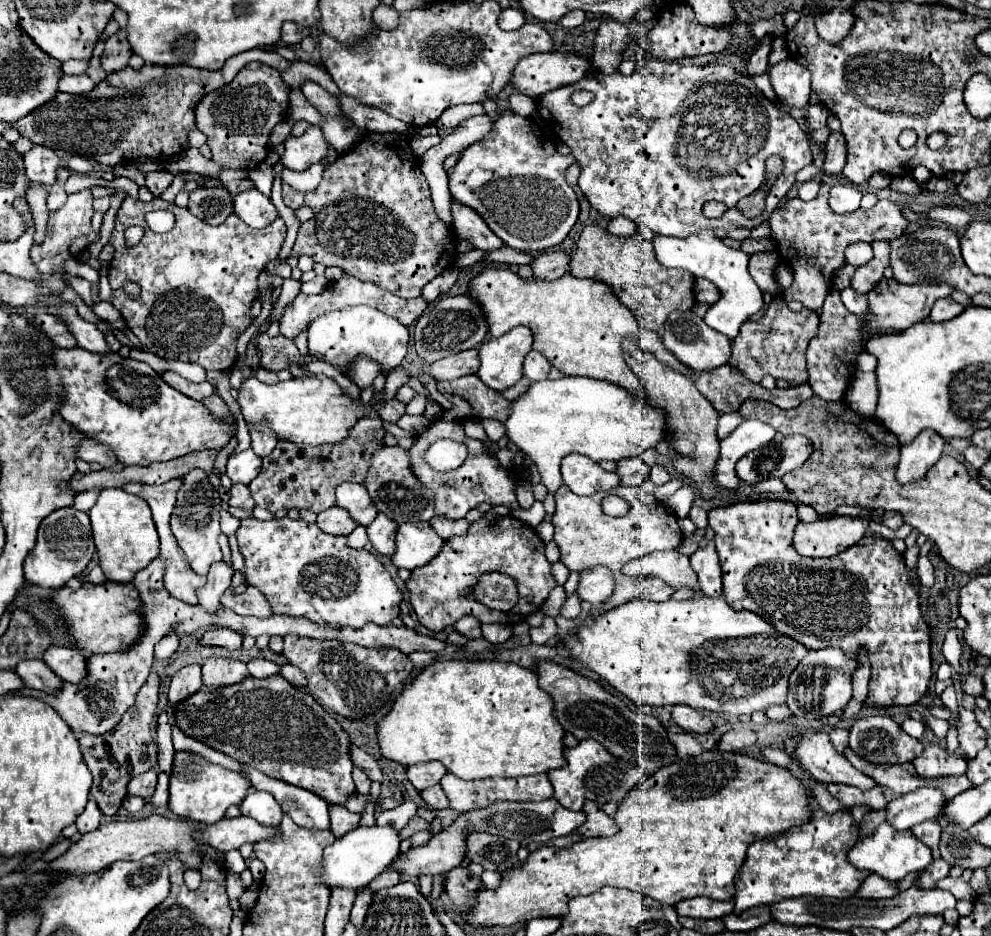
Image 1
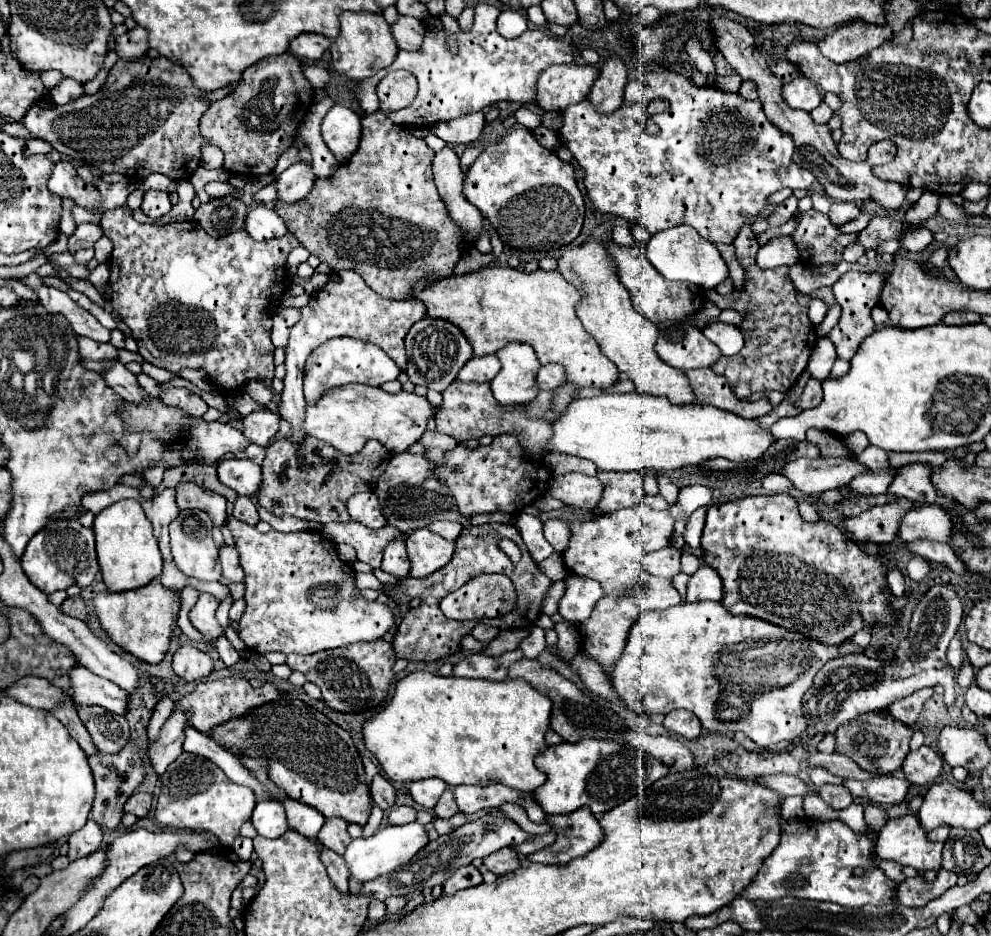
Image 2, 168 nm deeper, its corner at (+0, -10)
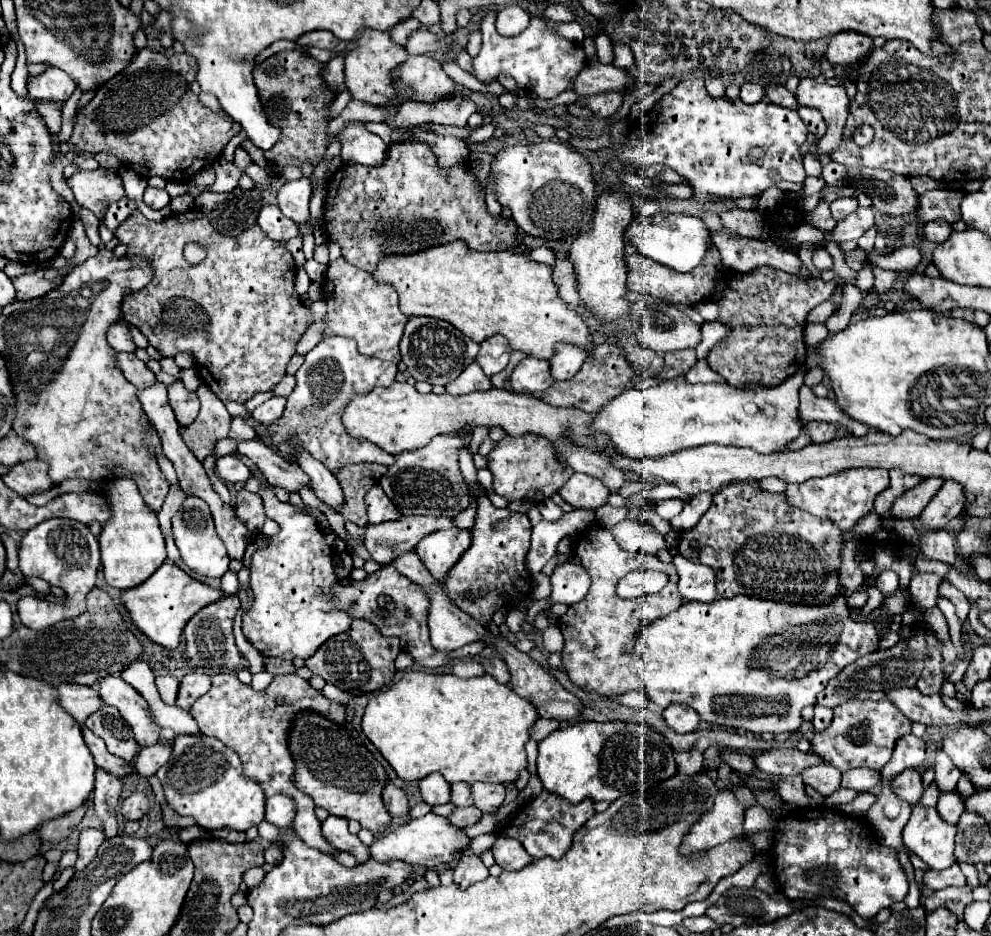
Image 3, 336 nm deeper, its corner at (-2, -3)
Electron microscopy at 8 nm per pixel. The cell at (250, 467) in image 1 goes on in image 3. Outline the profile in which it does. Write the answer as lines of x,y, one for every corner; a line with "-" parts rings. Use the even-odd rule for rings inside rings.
226,455
220,457
216,461
216,471
220,475
220,479
224,479
226,483
246,483
246,479
250,477
250,469
234,455

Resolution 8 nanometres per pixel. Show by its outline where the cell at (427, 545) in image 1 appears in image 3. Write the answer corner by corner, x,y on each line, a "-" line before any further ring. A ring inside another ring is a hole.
450,527
424,537
416,547
416,553
436,581
446,581
448,571
470,547
470,543
472,543
470,531

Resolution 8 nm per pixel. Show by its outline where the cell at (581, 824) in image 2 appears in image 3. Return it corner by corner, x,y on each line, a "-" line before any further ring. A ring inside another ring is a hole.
542,791
538,797
534,797
530,803
526,803
508,825
500,829
500,837
514,837
518,839
524,849
534,857
552,857
560,859
570,847
574,833
594,815
594,801
584,799
580,803
568,803
566,799
560,799
558,795
552,795
550,791

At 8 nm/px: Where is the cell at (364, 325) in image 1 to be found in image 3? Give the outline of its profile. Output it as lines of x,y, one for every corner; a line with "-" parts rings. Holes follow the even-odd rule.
326,335
306,355
304,365
298,369
296,387
288,397
282,417
276,423
264,427
278,451
290,461
296,461
296,453
308,451
332,473
352,463
380,463
390,467
396,461
394,455
386,453
374,443
368,443
366,439
350,439
342,425
342,413
352,395
364,395
374,387
390,387
394,383
396,371
396,363
392,361
360,355
354,339

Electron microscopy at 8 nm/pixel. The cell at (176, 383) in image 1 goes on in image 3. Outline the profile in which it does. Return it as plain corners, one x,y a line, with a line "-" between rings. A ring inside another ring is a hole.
176,381
168,387
168,399
170,399
170,405
174,409
174,415
180,427
188,427
196,419
198,409
200,409
198,395
186,391
186,387
180,381

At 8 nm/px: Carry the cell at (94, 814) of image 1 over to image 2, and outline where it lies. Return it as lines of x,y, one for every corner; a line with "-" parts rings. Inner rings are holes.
90,818
78,832
70,834
68,844
70,844
70,850
68,850
70,860
88,856
90,852
94,852
102,846
102,828

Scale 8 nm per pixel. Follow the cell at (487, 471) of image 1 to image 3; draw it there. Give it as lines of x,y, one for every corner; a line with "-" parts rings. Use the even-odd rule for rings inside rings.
504,435
502,441
492,449
488,455
488,469
494,475
494,491
508,501
520,501
520,499
534,499
534,503
552,497
574,473
570,467
564,467
560,463
560,455
556,455
550,441
526,435
522,439

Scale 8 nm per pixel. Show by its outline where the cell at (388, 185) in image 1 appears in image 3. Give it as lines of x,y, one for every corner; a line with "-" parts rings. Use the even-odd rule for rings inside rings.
404,141
390,145
388,159
378,167
364,165
342,165
328,181
328,197
324,211
324,227
330,241
342,247
342,257
346,257
354,267
372,273
382,257
382,253
414,253
434,245
450,243
462,239
470,249
476,251
512,251
518,247
516,233
518,227
514,219
504,219
502,215
490,215
484,191
480,189
472,167
460,163
448,173
436,163
436,155
422,141

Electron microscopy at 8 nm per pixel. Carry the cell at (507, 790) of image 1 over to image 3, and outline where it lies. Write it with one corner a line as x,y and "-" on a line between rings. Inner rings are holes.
474,783
472,797
474,797
474,805
482,813
496,813
498,807
504,803
506,791
504,785
500,783

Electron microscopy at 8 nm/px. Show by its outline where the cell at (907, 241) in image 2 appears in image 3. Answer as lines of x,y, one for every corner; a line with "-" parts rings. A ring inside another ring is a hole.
938,219
938,221
930,221
926,223
926,233
924,233
924,239
930,241
930,243
944,243
952,233
952,225
944,219

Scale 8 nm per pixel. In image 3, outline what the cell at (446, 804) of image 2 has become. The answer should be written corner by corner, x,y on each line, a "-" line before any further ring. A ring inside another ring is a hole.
452,783
452,803
456,807
470,807
472,805
472,793
468,783

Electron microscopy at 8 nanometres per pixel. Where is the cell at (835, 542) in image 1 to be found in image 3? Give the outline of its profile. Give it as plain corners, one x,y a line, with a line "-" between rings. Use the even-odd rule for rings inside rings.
922,479
920,485
916,485
912,491
904,491
892,507
894,519
910,519
920,515
920,511
930,503
930,499
940,491
944,479

